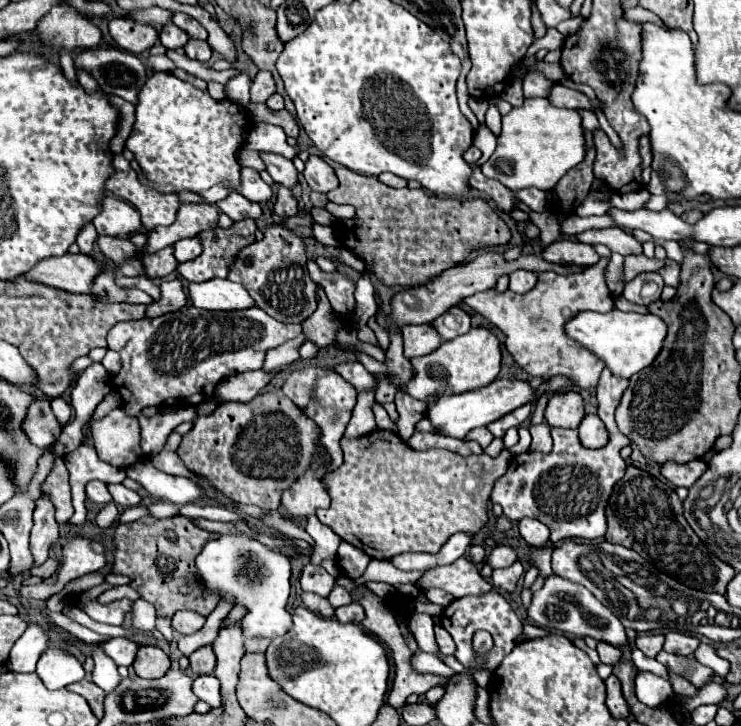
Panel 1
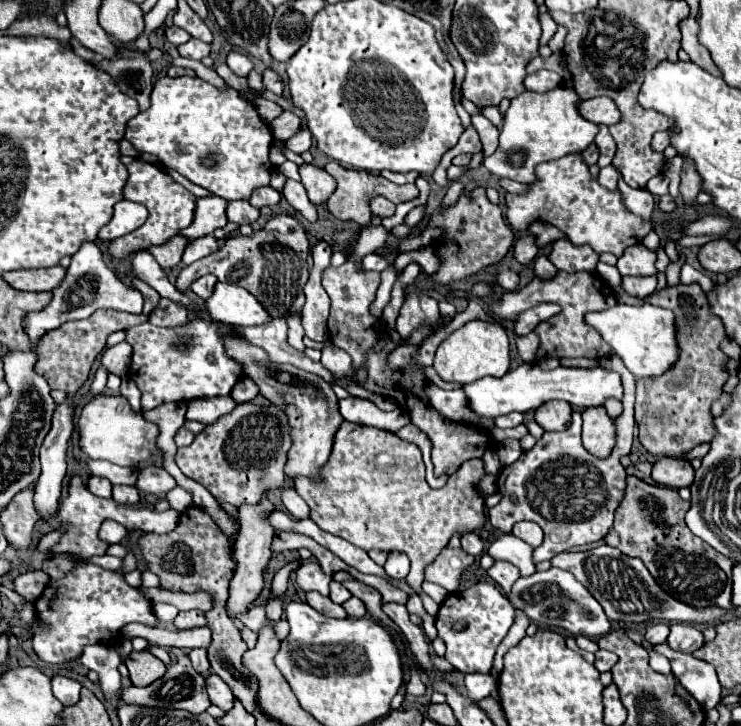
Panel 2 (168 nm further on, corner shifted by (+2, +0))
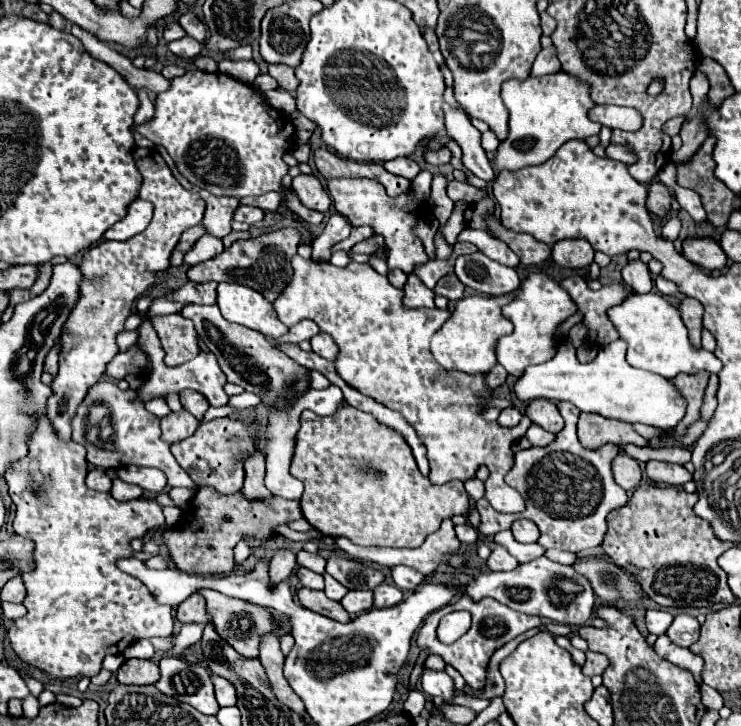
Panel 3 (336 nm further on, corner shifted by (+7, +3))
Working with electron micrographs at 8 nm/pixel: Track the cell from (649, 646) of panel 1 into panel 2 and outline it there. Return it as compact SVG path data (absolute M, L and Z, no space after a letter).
M655 623L647 629L645 633L645 639L651 643L651 645L659 645L659 643L665 643L667 641L667 635L669 635L669 625L667 623Z

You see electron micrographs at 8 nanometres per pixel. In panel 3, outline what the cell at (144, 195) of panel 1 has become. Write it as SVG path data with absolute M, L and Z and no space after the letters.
M136 148L134 150L136 168L142 174L142 186L138 198L154 204L154 216L148 228L130 240L116 242L104 240L94 248L84 252L80 262L80 270L84 272L82 298L80 304L68 316L62 332L62 352L60 352L60 370L52 382L52 396L48 398L46 418L50 420L56 436L62 442L70 440L72 420L76 416L76 408L86 398L88 390L100 382L104 376L104 368L108 360L118 354L116 334L122 332L124 320L132 314L134 302L140 294L146 292L148 286L154 284L156 274L170 266L168 258L182 232L196 226L204 214L204 200L196 190L186 190L170 172L168 164L156 150Z

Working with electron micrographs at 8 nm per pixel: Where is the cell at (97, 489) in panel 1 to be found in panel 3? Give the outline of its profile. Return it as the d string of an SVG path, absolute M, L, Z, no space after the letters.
M94 468L86 476L86 486L96 492L108 492L112 486L112 480L106 476L106 472L102 468Z

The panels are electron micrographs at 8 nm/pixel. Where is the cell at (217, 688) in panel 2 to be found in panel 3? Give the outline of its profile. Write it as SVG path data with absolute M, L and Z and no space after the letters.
M212 674L212 684L214 684L216 700L220 706L234 706L236 704L236 690L232 688L232 684L228 680Z

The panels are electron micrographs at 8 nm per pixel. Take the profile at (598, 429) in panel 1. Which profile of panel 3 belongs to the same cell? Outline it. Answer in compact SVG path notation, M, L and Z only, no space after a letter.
M582 412L578 420L578 440L588 450L598 450L600 446L612 442L612 444L636 444L636 446L648 446L648 440L642 438L632 430L630 424L604 418L600 414L588 414Z

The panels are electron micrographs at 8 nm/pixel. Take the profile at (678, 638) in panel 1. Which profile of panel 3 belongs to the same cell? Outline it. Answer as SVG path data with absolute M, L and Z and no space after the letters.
M686 614L676 616L676 618L674 618L674 624L668 628L666 636L668 636L674 644L688 648L690 644L694 644L694 642L698 640L698 636L700 636L700 624L698 624L698 620L692 618L692 616L686 616Z

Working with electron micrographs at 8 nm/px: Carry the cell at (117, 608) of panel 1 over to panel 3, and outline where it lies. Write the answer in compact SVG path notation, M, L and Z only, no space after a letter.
M42 418L38 428L32 432L28 446L28 456L20 460L20 464L12 464L4 476L8 494L16 504L14 532L36 542L34 570L22 576L28 590L24 598L28 614L12 624L8 636L14 652L22 662L28 662L56 678L96 676L102 668L104 656L120 654L140 638L172 634L172 608L156 604L140 580L116 568L116 558L126 558L132 554L132 538L142 538L146 532L156 530L158 526L162 528L166 524L162 506L158 506L154 500L144 498L118 502L110 494L88 490L84 484L84 478L88 474L84 446L76 442L60 444L58 436L52 434L52 426L46 418Z

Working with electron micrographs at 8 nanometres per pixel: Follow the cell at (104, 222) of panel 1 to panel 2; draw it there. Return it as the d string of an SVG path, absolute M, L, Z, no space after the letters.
M119 201L115 205L113 219L99 231L99 239L113 241L117 237L123 237L123 235L139 229L147 217L149 215L143 205L137 205L133 201Z

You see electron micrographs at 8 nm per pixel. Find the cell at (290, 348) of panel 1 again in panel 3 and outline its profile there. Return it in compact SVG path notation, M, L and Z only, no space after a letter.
M294 256L292 260L294 274L288 284L288 288L276 298L274 310L278 314L278 320L286 324L288 328L298 324L304 318L316 320L320 332L326 332L334 338L334 342L340 348L336 370L356 390L360 390L366 396L372 396L374 400L382 402L384 406L398 410L404 414L408 424L418 432L420 440L428 448L428 460L430 460L430 482L432 484L444 484L448 480L468 480L476 474L476 468L480 464L486 464L490 470L490 476L485 481L484 498L492 504L494 510L501 513L519 513L525 509L525 500L514 488L504 481L508 470L512 468L514 452L512 444L514 440L522 438L530 426L530 420L524 416L518 430L502 428L498 422L486 422L478 410L482 404L478 402L478 394L488 396L490 388L484 384L484 376L468 376L464 372L448 372L432 360L430 354L430 336L442 328L442 324L452 316L452 312L440 310L440 308L416 308L416 310L404 310L400 304L402 290L394 288L386 276L380 276L370 264L358 264L350 260L346 268L332 266L330 262L314 262L304 260L300 256Z

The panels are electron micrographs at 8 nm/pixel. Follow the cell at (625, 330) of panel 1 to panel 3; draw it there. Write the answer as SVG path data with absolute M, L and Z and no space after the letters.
M656 292L648 294L630 294L626 300L608 310L608 318L614 324L620 340L628 344L626 360L630 366L660 374L664 378L674 378L680 372L694 374L698 370L708 370L718 374L722 370L722 362L708 350L694 350L688 342L688 330L680 318L680 312L674 304L666 302Z

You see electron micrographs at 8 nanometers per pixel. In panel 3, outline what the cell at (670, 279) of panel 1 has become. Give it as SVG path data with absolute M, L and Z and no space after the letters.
M670 218L670 220L664 224L664 228L662 228L662 238L674 242L674 240L678 238L678 232L680 232L680 220L678 220L678 218Z

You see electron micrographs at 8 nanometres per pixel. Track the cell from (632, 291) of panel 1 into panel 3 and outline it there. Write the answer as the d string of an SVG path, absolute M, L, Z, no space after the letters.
M642 260L628 262L622 268L622 278L624 278L626 286L634 292L650 292L652 290L652 274Z

